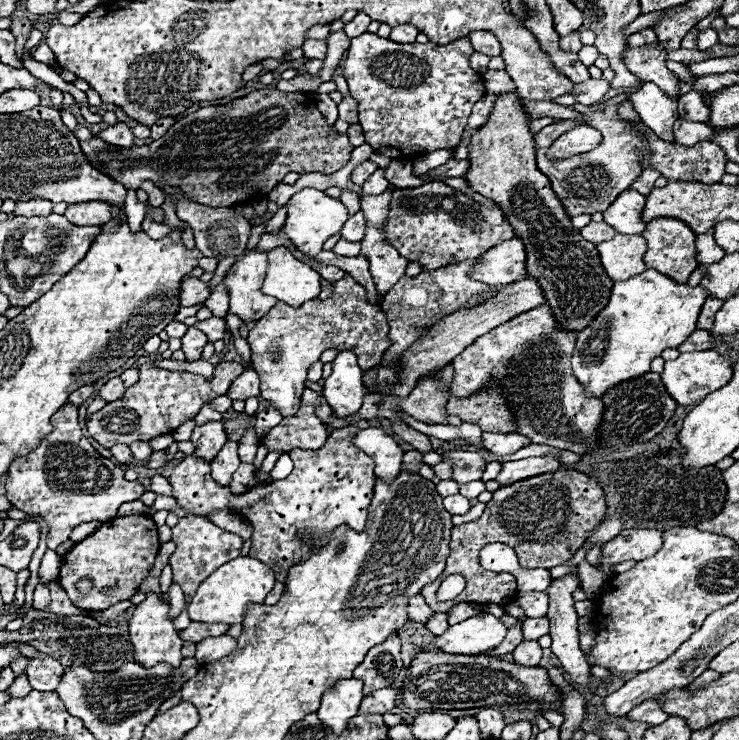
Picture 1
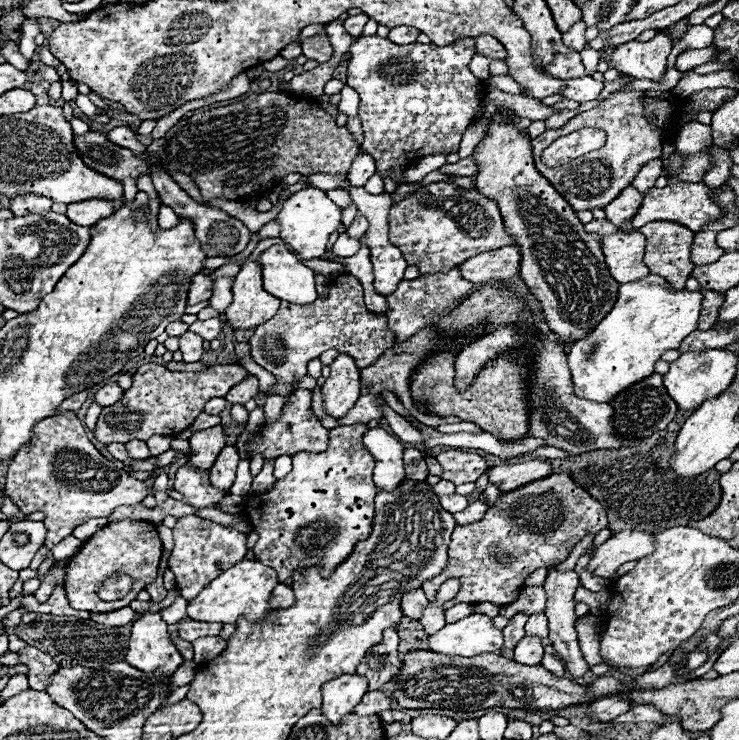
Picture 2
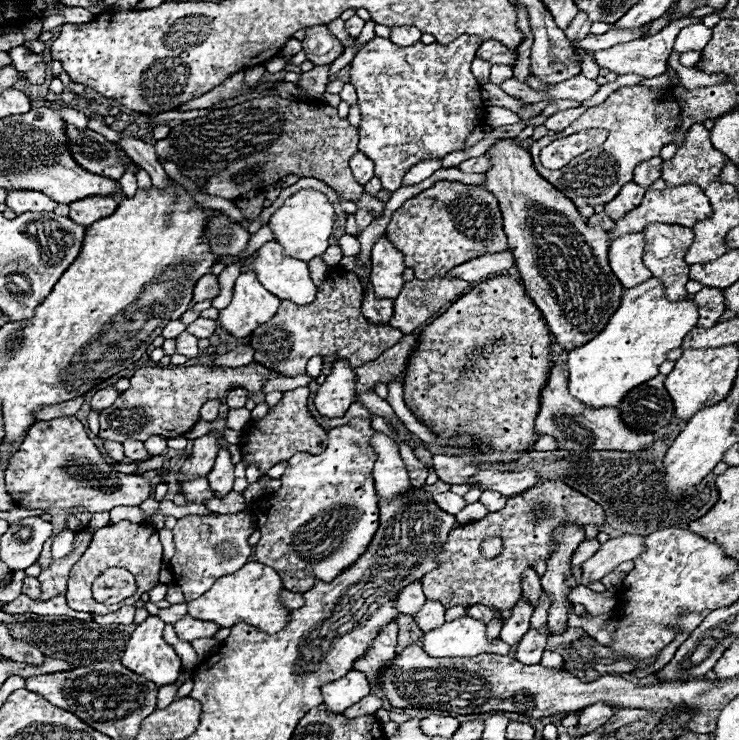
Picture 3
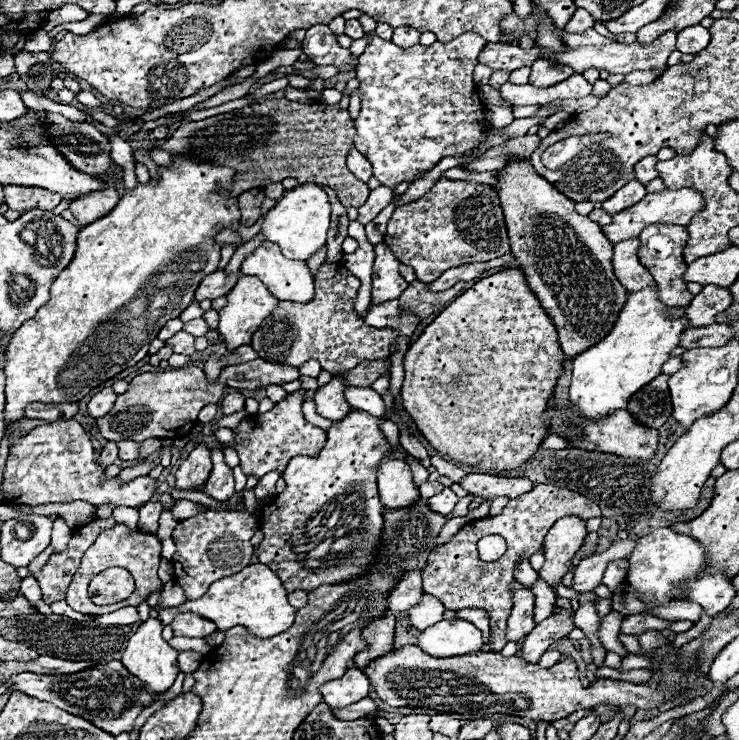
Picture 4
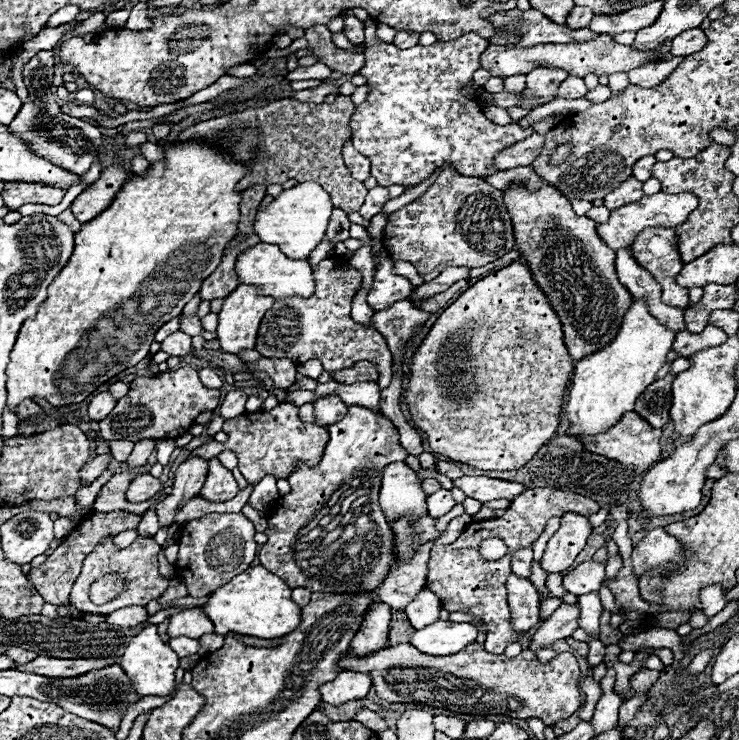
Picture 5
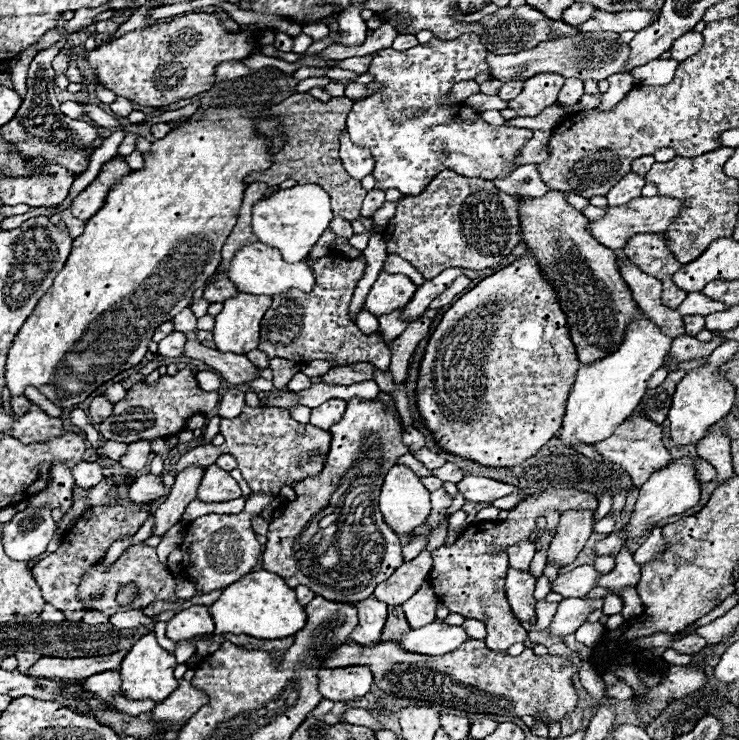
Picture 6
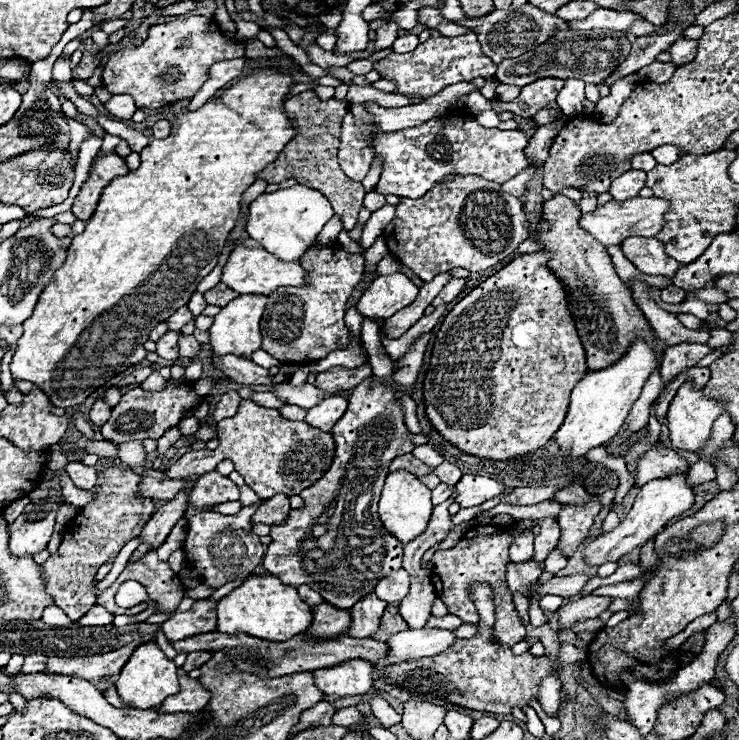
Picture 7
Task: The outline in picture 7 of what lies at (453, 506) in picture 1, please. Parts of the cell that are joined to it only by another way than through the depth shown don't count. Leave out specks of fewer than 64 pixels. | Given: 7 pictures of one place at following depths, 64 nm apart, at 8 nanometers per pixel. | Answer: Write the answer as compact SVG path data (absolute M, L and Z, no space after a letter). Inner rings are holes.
M438 484L434 490L432 490L432 504L436 506L436 504L440 504L440 502L444 502L444 500L448 500L450 498L450 494L452 494L452 488L448 486L448 484Z

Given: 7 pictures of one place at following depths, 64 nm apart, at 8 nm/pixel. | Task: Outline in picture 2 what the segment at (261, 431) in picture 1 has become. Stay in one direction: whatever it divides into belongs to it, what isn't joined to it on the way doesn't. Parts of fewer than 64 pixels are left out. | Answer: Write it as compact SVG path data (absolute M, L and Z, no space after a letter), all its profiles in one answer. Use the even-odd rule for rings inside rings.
M268 396L266 398L266 404L264 404L266 420L276 420L280 416L282 406L284 406L284 398L282 396Z

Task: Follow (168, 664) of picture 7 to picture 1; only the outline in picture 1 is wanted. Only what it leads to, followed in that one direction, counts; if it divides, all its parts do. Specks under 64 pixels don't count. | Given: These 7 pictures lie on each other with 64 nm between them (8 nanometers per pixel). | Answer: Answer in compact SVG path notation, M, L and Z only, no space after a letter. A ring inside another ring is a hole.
M148 592L146 600L142 604L138 604L136 610L130 616L128 626L130 626L130 642L134 646L134 660L138 664L146 666L146 668L152 668L152 666L156 666L160 662L170 664L172 668L180 666L182 640L178 638L178 630L174 630L172 620L168 618L168 610L170 610L170 606L164 604L162 598L158 598L156 594Z

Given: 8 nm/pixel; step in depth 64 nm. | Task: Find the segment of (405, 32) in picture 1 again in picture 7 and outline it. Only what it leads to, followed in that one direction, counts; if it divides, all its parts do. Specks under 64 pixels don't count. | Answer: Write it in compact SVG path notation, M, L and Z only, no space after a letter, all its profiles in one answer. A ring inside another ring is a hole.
M416 34L400 36L400 38L392 44L392 48L394 48L396 54L408 54L408 52L412 52L416 46L418 46L418 36L416 36Z

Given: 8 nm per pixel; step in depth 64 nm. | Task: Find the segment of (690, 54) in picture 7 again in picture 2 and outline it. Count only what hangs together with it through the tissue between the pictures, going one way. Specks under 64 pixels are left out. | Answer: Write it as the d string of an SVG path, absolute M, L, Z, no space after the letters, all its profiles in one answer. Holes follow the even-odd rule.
M700 24L700 26L690 26L680 40L673 45L672 51L667 58L667 64L670 67L675 67L675 60L678 54L688 49L702 49L712 45L714 38L714 30Z

